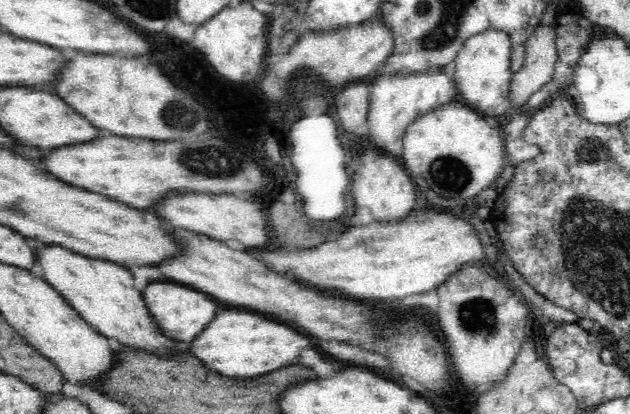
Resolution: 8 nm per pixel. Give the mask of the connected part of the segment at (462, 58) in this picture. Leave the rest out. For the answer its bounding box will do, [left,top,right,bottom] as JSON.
[451,27,512,116]

